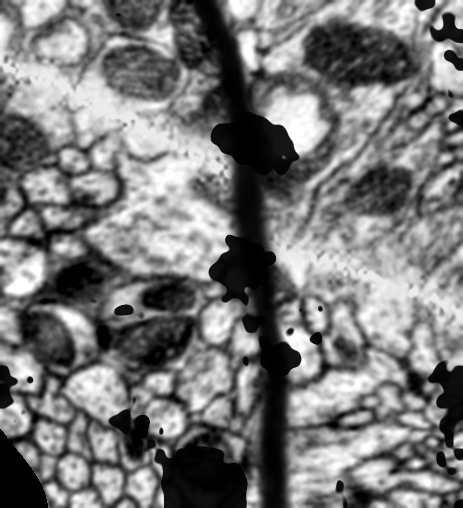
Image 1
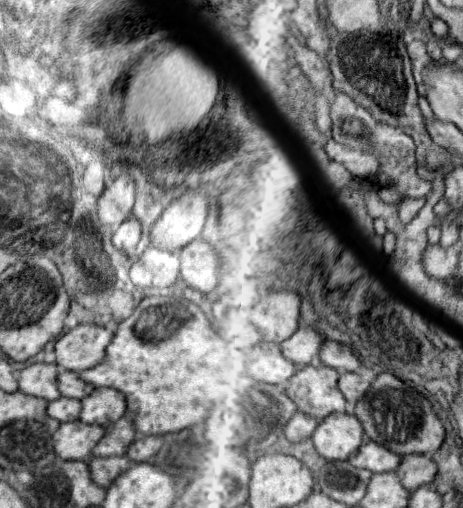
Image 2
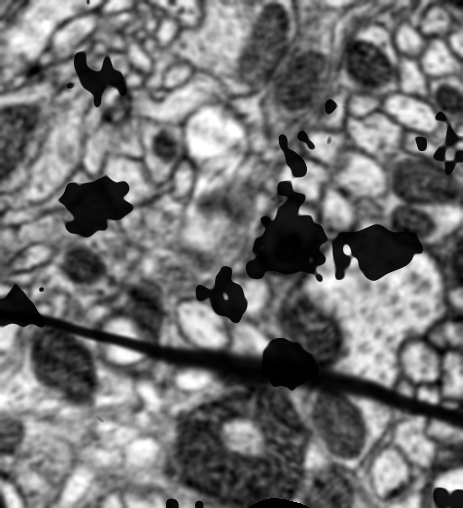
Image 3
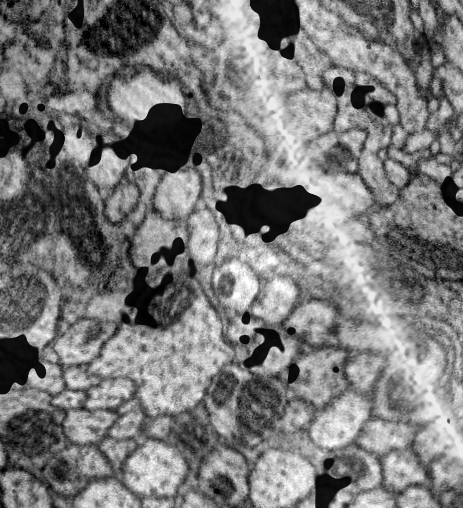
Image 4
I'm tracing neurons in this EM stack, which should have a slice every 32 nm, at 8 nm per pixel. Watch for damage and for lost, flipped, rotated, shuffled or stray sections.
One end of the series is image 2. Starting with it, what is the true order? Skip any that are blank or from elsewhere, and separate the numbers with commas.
2, 1, 3, 4

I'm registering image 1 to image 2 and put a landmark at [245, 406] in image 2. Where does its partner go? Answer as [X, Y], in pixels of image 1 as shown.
[161, 327]

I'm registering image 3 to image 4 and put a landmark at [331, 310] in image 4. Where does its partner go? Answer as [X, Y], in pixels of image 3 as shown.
[311, 130]

